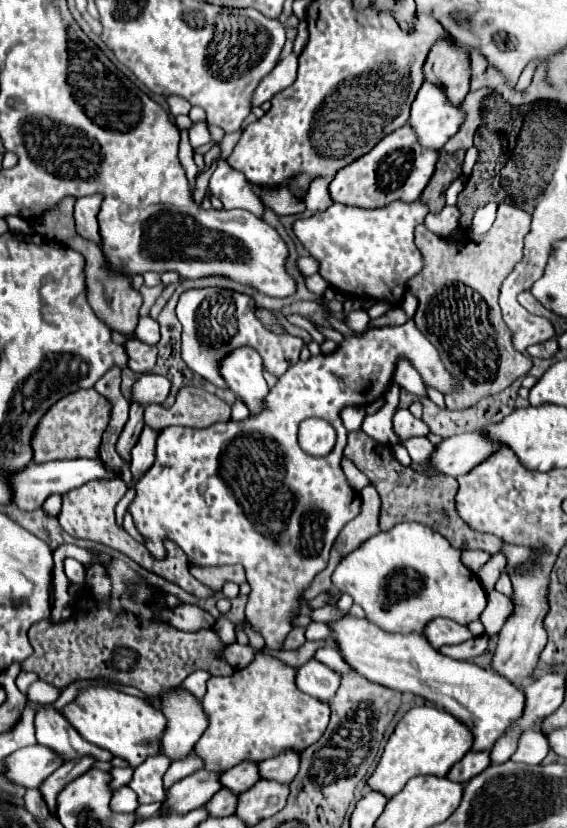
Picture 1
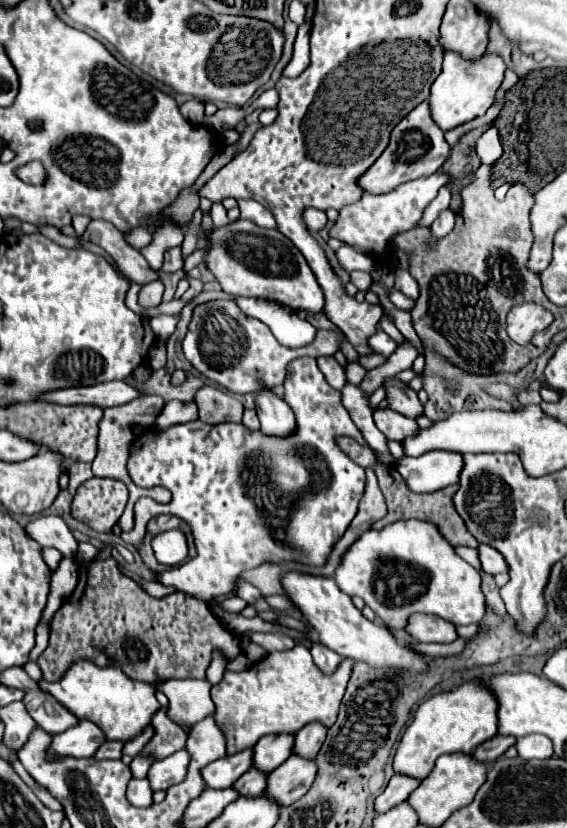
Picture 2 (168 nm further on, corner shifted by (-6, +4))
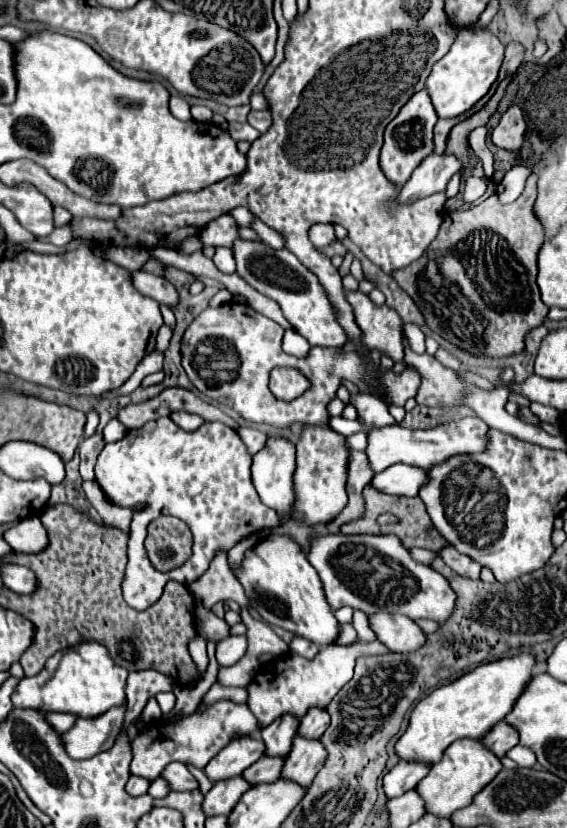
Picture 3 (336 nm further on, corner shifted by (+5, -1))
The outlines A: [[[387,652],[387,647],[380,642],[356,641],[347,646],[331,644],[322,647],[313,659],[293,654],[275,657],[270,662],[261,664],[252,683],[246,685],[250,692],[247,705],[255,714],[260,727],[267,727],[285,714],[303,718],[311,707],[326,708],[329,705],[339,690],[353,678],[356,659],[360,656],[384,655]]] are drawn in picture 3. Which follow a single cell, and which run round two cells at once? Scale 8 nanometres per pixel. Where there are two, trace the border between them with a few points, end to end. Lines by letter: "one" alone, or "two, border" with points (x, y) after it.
A: one

